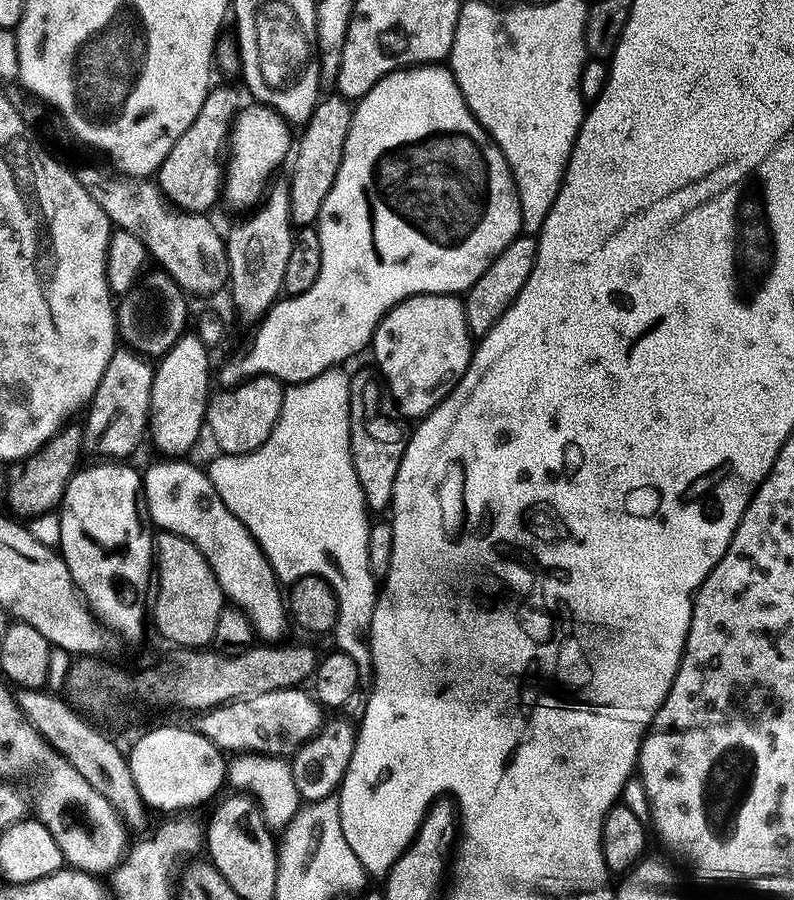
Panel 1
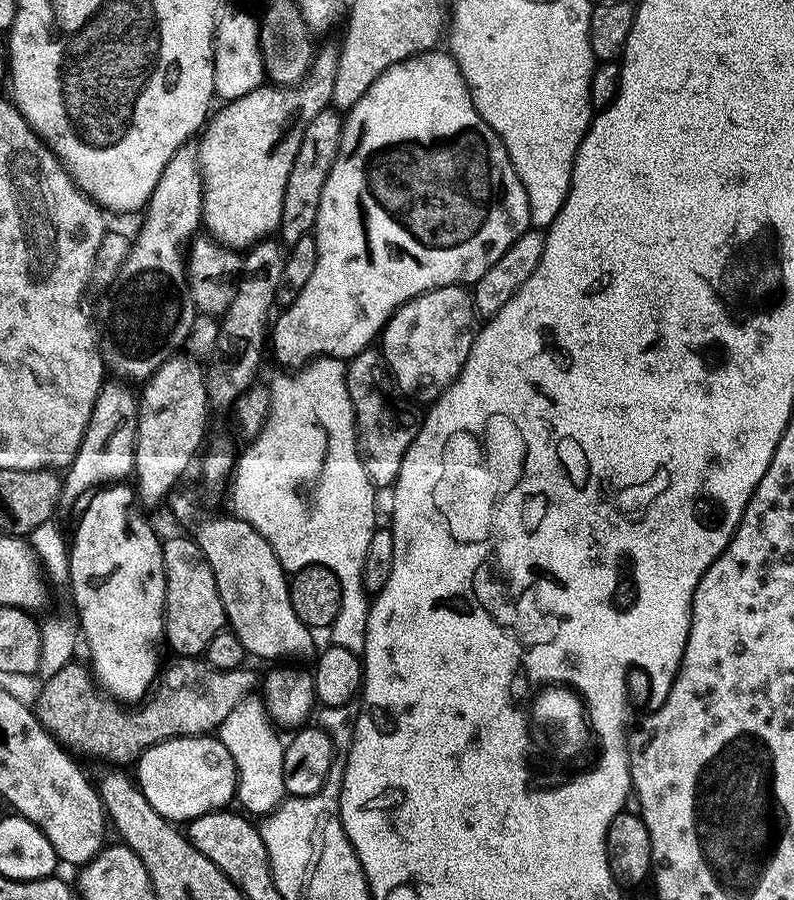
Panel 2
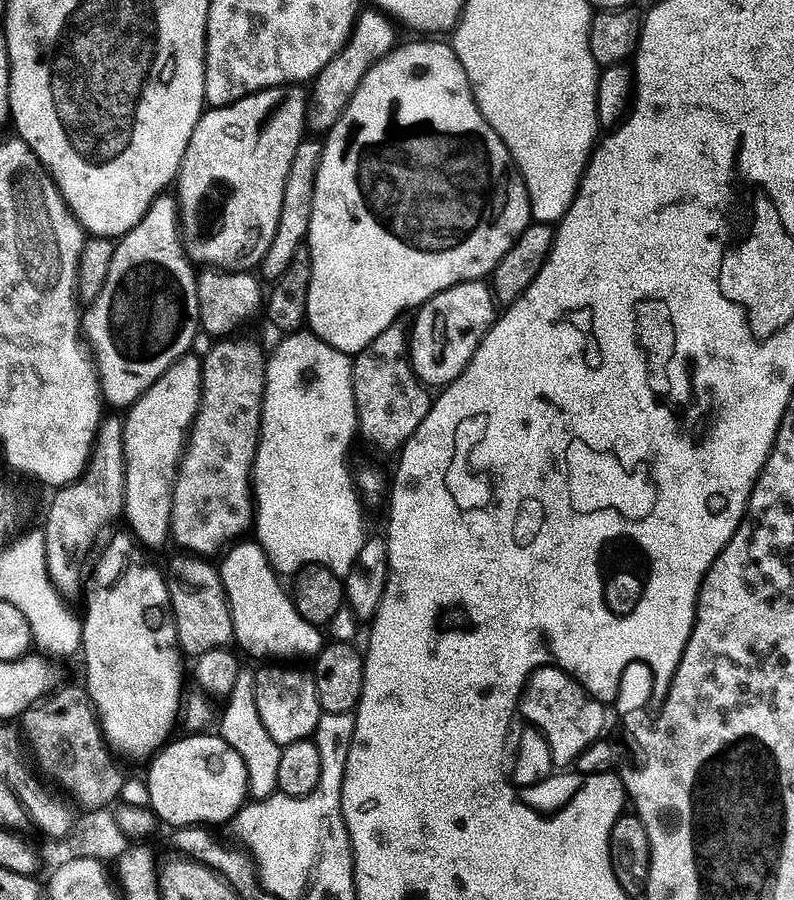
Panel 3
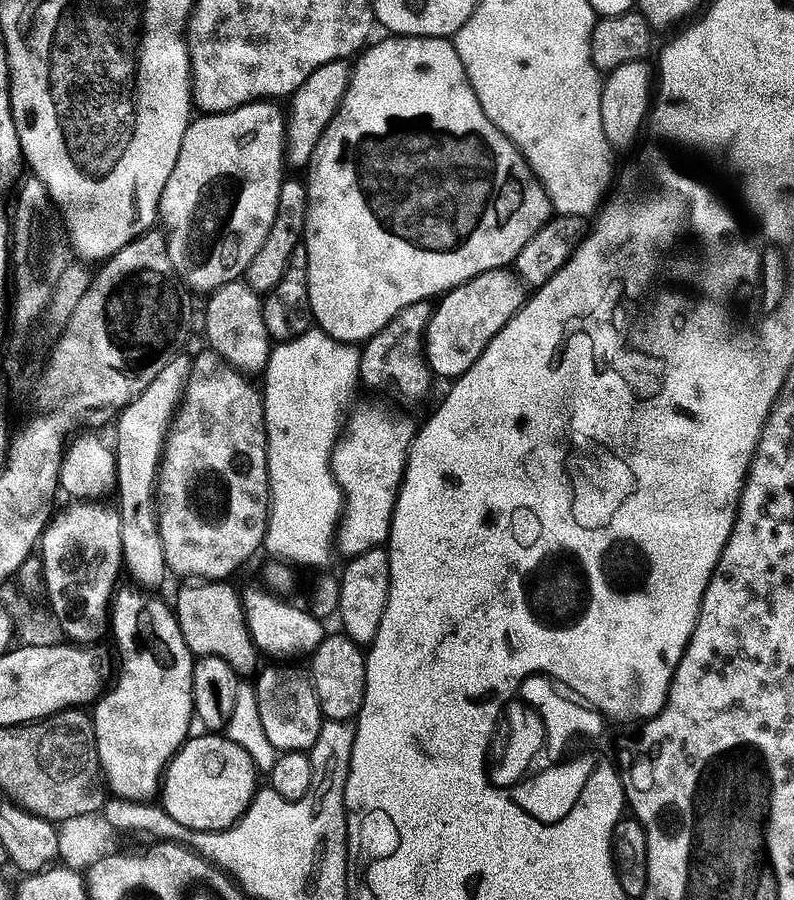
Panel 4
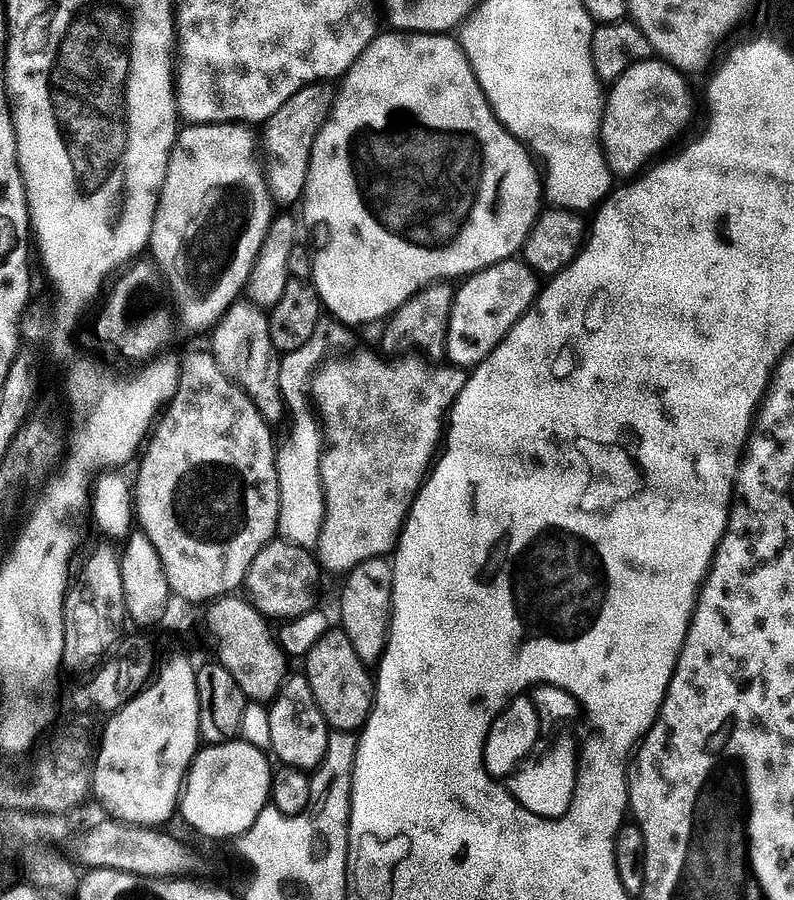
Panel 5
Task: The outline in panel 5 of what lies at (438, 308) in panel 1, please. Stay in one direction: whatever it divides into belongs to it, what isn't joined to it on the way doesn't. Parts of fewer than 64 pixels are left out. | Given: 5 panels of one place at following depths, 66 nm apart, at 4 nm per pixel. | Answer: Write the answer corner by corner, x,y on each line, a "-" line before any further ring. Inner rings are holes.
520,258
504,260
467,277
457,287
446,333
446,348
453,365
461,370
475,369
510,334
510,330
535,305
542,290
539,275

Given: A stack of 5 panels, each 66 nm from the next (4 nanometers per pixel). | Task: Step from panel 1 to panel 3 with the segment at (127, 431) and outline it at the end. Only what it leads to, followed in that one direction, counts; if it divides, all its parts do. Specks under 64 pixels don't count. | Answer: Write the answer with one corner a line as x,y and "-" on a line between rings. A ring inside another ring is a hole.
109,415
100,421
96,444
92,448
92,458
80,479
59,489
48,508
48,525
43,525
46,538
46,558
49,562
49,576
53,586
68,602
82,596
85,591
88,555
103,534
117,519
124,515
126,498
126,430
125,421

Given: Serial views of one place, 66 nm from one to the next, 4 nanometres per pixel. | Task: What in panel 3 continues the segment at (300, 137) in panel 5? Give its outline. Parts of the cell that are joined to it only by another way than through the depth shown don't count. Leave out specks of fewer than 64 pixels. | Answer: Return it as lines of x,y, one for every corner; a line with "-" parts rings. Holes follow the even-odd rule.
379,10
361,11
354,34
350,38
348,45
342,49
322,70
314,81
314,87
310,90
310,103
308,105
308,128
311,131
327,134
332,131
332,127
342,118
342,114
350,106
358,86
370,74
370,70
379,60
386,58
398,46
396,40
396,28
392,17
384,15
-
396,27
396,28
395,28

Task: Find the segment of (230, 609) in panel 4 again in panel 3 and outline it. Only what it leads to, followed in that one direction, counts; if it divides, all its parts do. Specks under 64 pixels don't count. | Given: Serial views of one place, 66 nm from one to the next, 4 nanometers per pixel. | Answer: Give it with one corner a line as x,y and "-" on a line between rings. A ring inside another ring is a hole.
176,554
172,560
172,576
170,572
170,587
172,590
172,612
176,615
176,633
180,639
180,651
185,657
195,658
210,650
227,648
235,641
232,612
228,608
228,599
224,583
220,577
217,565
207,559
191,554

